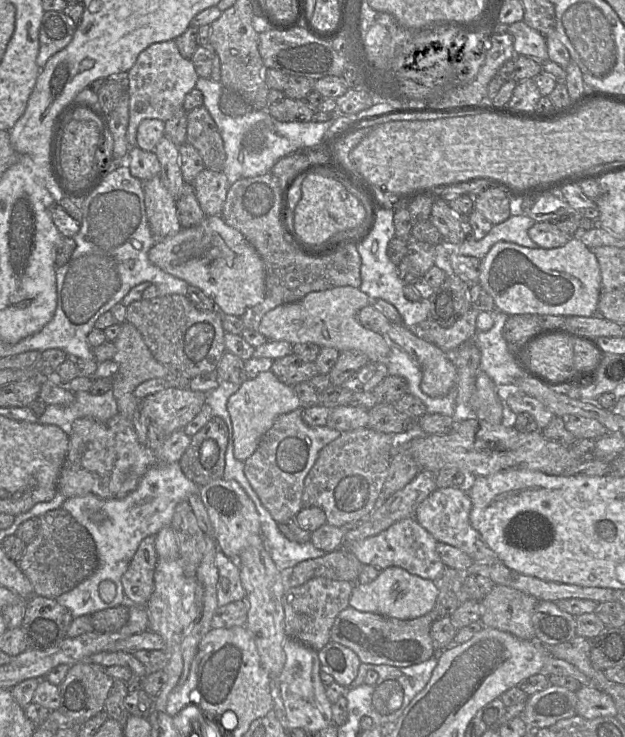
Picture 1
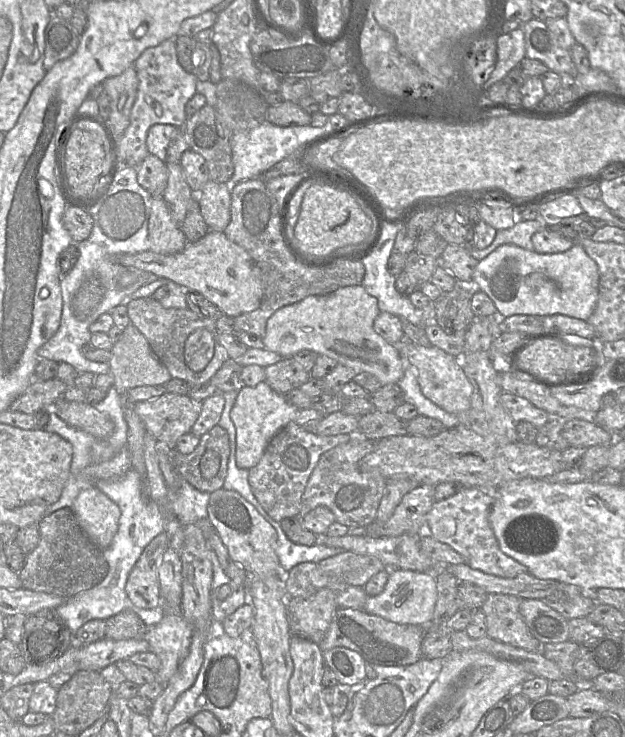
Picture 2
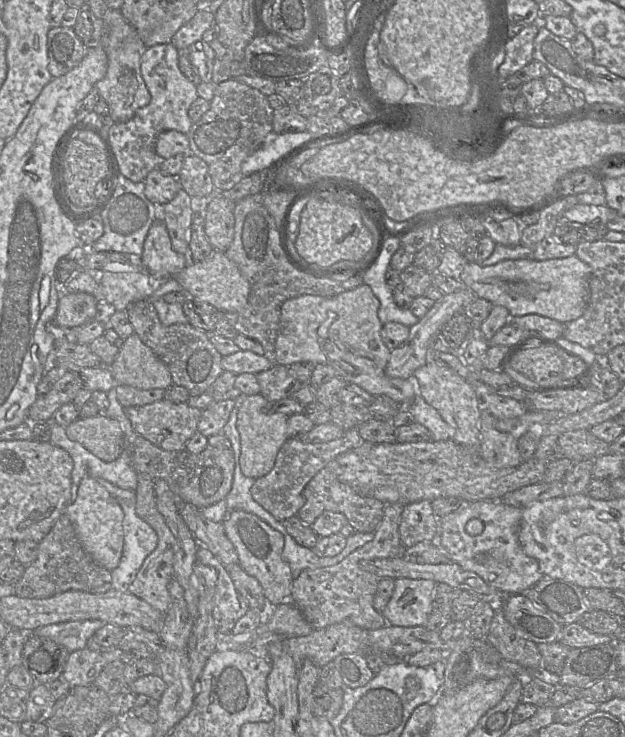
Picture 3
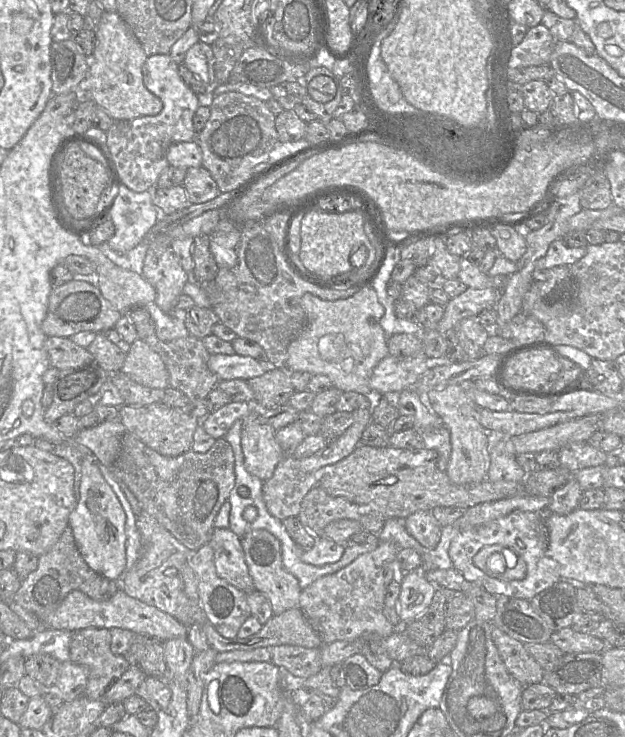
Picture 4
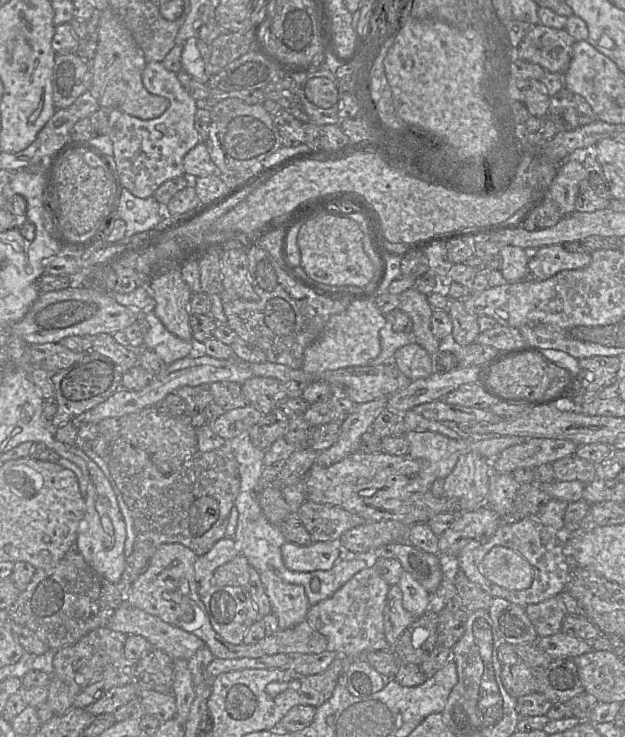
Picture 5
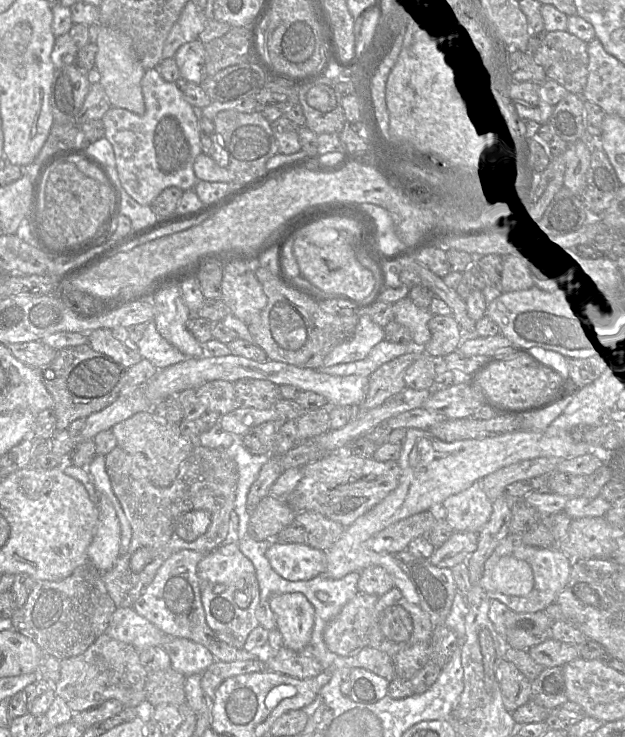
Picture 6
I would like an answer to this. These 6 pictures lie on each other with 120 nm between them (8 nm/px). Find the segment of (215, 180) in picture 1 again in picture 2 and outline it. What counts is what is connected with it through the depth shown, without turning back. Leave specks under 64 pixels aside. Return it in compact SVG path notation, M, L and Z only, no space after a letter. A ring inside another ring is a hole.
M209 180L196 195L209 229L224 232L231 218L231 185Z

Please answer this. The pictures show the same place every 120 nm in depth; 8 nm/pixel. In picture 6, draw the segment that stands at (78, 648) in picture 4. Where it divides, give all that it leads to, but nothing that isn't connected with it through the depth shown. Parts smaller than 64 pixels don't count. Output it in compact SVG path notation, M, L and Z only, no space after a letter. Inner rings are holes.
M103 633L84 653L60 660L60 679L53 688L74 713L109 699L119 700L124 707L137 707L146 700L147 674L132 645Z

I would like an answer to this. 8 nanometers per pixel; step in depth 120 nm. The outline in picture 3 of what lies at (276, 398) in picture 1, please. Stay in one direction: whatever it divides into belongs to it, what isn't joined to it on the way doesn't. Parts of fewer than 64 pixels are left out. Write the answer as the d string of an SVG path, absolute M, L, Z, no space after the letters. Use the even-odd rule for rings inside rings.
M261 394L242 395L236 427L240 436L239 464L246 477L258 479L273 469L278 451L289 438L287 421L288 417L274 412L272 403L268 402Z

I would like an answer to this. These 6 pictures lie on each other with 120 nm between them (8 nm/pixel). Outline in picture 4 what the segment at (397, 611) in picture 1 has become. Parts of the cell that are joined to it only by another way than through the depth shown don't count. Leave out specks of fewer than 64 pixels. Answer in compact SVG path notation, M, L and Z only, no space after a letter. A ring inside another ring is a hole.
M415 570L400 579L398 614L402 623L421 615L430 605L436 592L436 585L427 580L422 570Z

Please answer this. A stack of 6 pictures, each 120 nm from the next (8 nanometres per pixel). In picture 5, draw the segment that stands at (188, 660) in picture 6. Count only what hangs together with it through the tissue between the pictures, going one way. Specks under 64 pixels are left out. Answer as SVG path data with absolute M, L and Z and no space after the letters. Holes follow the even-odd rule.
M126 600L115 610L107 628L127 635L145 638L152 648L168 654L173 660L189 660L205 643L192 633L164 622Z

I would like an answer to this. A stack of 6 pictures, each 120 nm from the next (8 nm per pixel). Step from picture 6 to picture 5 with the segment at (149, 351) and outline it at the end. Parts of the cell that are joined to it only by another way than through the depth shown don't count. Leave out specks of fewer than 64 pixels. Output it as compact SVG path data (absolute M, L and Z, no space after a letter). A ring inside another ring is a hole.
M154 311L142 312L142 317L148 323L143 347L153 351L165 365L201 351L193 340L183 340L168 331Z

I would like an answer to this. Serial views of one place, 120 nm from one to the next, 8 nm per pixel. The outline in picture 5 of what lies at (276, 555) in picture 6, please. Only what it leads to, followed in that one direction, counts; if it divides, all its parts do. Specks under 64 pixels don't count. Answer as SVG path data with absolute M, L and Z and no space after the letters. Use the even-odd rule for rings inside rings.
M337 541L312 542L307 546L285 542L281 547L284 565L294 572L330 570L341 553L342 549Z

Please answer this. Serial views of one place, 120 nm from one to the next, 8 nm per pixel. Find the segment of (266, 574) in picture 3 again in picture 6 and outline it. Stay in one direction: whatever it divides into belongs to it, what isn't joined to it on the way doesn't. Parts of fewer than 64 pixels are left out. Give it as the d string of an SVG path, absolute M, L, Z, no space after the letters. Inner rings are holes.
M300 592L276 594L270 599L270 607L276 616L284 646L305 653L315 624L315 609L311 602Z

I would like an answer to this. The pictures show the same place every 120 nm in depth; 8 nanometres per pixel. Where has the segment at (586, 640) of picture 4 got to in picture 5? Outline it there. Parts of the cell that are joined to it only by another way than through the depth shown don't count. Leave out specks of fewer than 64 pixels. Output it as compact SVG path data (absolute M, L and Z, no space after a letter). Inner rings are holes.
M562 631L539 638L535 644L553 660L576 658L592 650L590 642L570 636Z

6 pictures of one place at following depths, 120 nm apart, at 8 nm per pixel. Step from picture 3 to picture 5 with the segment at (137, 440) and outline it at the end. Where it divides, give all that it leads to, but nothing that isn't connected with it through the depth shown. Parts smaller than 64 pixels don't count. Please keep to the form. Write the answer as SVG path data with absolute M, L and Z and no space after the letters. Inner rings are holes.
M119 436L110 442L108 453L106 456L106 463L112 478L114 479L118 489L122 494L124 503L129 509L130 515L133 520L133 529L135 533L133 550L132 553L128 557L126 557L125 569L119 583L119 586L121 587L123 592L124 589L129 588L139 578L139 576L147 570L153 555L160 545L167 543L179 543L191 549L197 556L201 556L209 552L217 541L226 536L226 529L229 521L230 512L232 507L234 506L235 499L238 496L240 489L240 474L238 470L238 463L231 448L228 447L228 445L225 444L221 448L209 452L201 452L198 450L196 453L186 459L182 466L174 474L165 476L157 470L149 457L143 451L135 448L129 442Z

